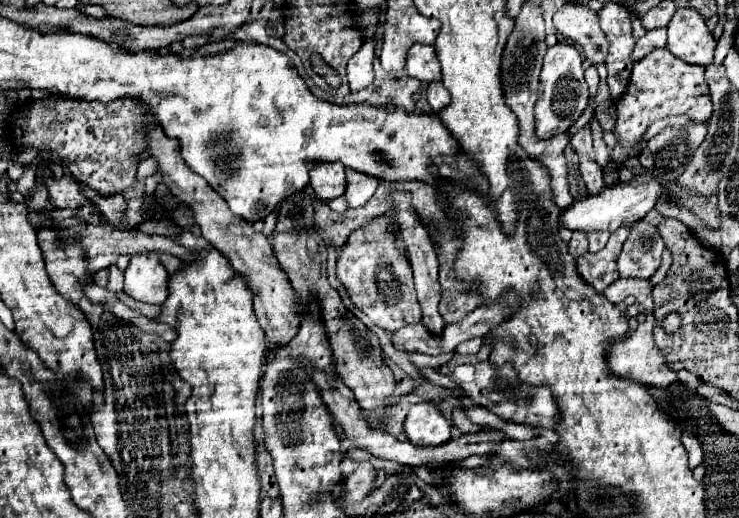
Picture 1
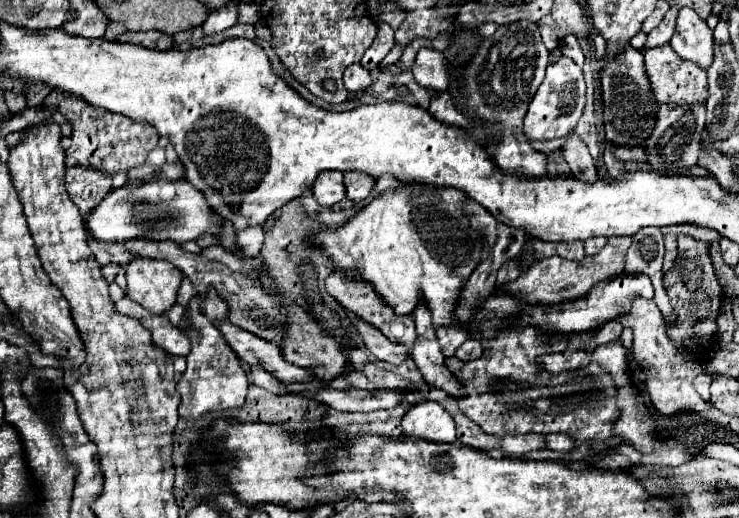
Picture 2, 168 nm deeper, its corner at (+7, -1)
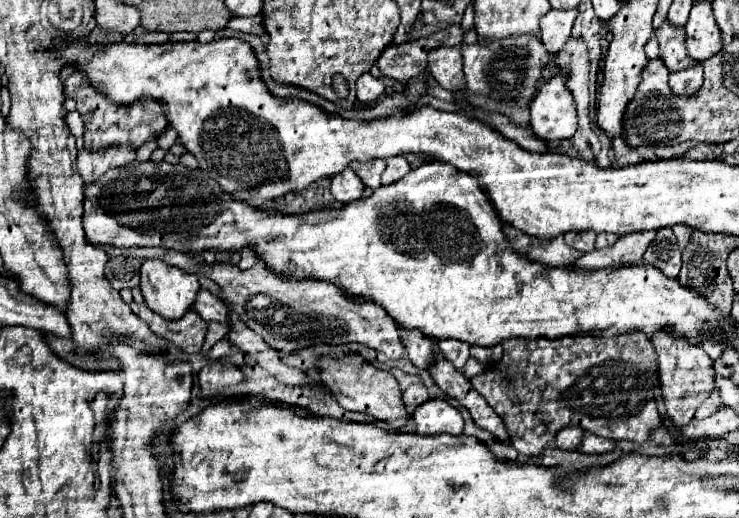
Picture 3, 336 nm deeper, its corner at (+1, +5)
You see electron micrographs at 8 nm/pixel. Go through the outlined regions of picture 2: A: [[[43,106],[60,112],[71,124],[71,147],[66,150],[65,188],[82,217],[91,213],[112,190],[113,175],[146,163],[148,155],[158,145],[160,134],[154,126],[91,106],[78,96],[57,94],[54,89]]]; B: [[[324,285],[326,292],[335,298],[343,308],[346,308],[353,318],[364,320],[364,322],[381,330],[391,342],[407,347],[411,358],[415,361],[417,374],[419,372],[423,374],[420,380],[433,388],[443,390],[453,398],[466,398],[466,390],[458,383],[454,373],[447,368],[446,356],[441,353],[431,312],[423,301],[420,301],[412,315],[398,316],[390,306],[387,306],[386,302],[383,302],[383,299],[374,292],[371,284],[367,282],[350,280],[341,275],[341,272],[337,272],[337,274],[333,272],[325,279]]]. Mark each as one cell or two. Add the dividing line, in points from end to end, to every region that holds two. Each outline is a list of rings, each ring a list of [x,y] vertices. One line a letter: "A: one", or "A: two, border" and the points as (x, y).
A: two, border (66, 167), (80, 165), (87, 168), (100, 169), (112, 176)
B: two, border (412, 315), (416, 338), (409, 352)

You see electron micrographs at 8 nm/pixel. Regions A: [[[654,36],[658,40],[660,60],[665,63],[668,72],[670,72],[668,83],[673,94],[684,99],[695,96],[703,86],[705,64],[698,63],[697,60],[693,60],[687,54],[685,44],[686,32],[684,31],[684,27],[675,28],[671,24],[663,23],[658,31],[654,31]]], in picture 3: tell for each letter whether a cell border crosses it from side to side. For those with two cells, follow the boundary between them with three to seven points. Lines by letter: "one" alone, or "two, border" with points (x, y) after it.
A: two, border (697, 62), (694, 66), (670, 73)

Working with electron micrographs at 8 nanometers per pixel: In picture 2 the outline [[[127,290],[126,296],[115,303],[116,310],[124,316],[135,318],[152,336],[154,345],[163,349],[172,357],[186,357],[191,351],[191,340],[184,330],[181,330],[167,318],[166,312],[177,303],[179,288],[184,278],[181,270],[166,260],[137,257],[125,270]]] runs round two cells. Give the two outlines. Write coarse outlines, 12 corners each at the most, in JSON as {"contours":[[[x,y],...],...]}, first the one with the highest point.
{"contours":[[[130,262],[126,296],[154,315],[177,303],[184,278],[171,262]],[[129,296],[115,303],[135,318],[154,345],[172,357],[186,357],[191,340],[167,318],[150,314]]]}

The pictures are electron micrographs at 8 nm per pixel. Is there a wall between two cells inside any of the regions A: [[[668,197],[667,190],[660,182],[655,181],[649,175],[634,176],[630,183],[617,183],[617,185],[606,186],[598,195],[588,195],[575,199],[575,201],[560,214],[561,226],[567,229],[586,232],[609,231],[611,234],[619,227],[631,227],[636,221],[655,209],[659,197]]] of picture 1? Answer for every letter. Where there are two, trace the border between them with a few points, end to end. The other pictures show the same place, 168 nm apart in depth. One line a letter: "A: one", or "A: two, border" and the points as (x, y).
A: one

